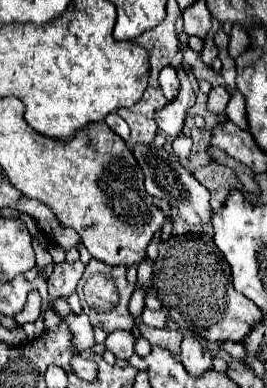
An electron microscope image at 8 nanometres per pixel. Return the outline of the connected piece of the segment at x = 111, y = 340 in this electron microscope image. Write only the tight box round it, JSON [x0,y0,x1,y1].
[104,331,134,359]

